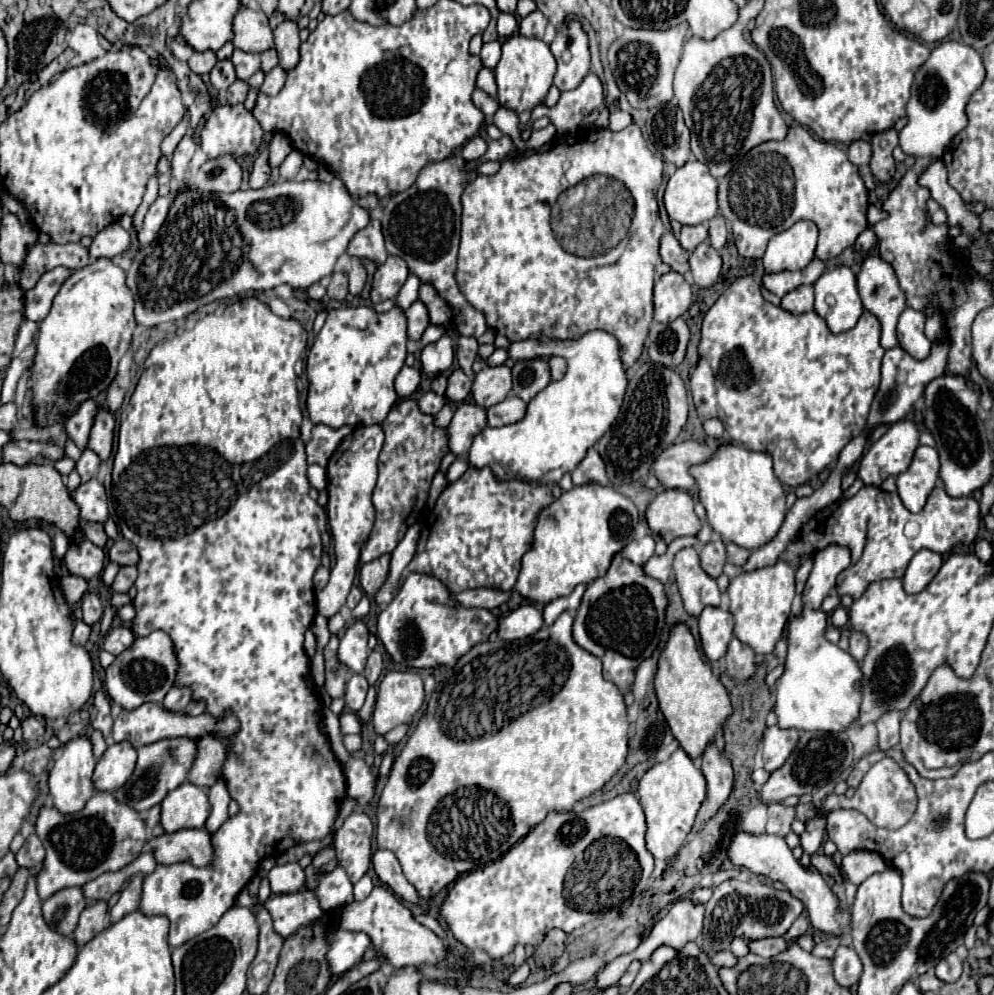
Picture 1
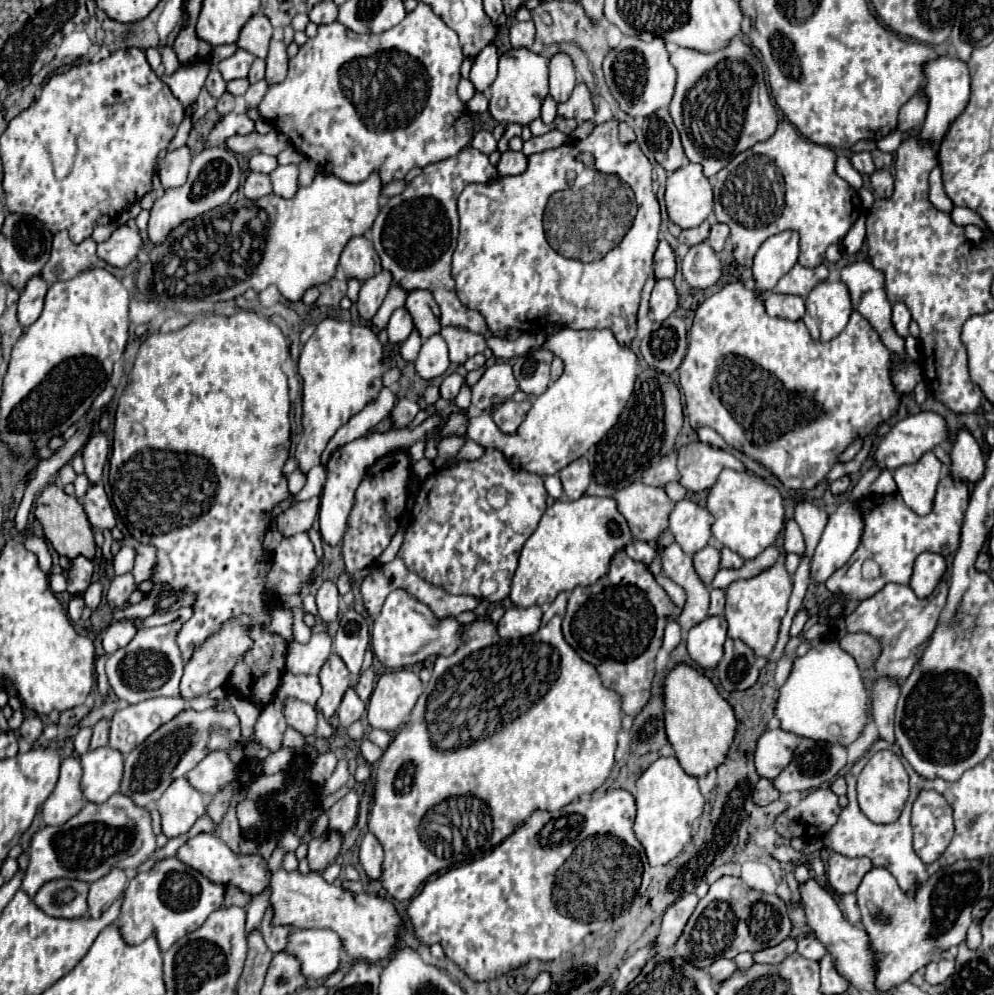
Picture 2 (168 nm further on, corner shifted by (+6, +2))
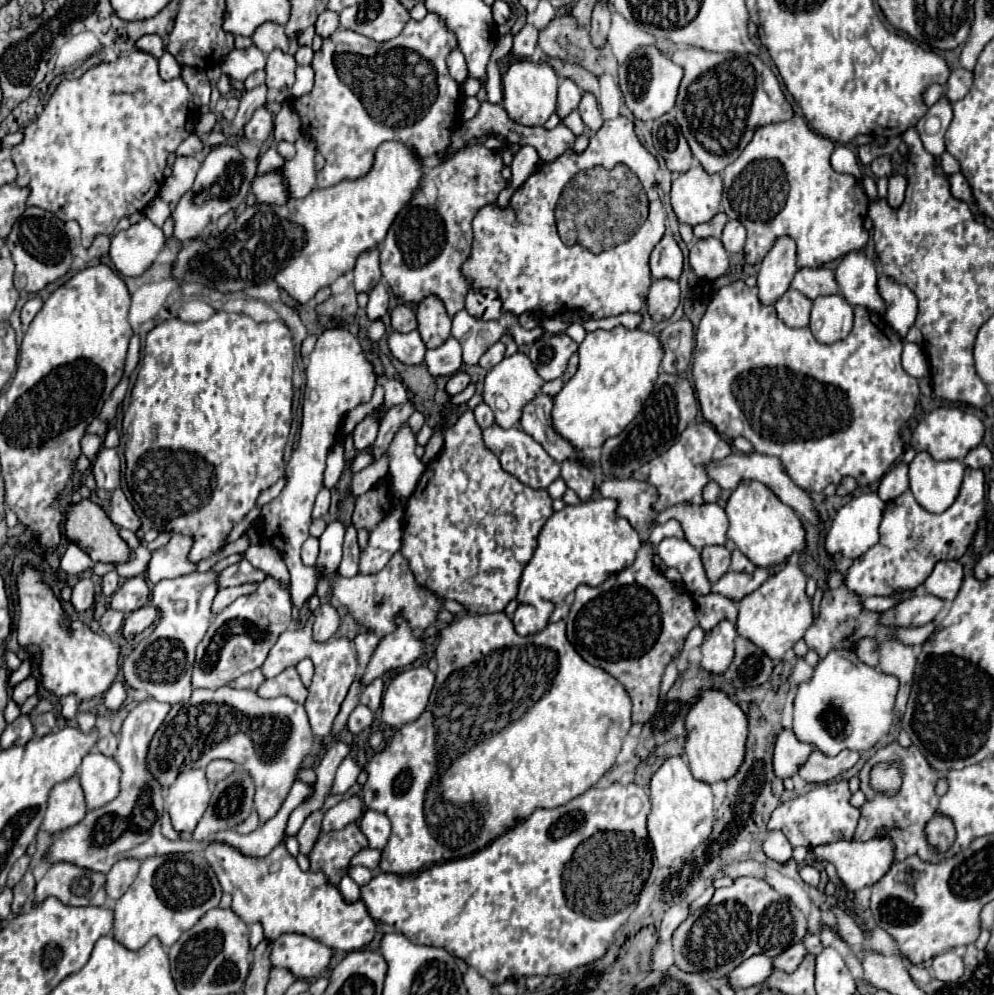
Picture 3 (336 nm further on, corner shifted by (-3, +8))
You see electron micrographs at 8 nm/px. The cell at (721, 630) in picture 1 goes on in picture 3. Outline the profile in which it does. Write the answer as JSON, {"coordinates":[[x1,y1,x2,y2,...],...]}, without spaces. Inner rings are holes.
{"coordinates":[[720,621,702,643,702,667,708,673,722,675,734,657,736,627,730,621]]}

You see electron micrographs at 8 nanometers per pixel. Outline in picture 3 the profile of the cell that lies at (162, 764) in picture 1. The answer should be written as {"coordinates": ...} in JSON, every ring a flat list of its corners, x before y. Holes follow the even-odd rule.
{"coordinates":[[228,685,216,691,194,689,186,703,172,705,164,723,158,727,148,751,150,773,164,789,170,787,182,767,188,765,192,769,194,749,196,767,206,767,214,759,228,759,250,771,256,783,256,811,260,823,266,823,278,813,302,761,312,753,314,733,310,731,304,707,290,697,262,699,256,691,240,691]]}

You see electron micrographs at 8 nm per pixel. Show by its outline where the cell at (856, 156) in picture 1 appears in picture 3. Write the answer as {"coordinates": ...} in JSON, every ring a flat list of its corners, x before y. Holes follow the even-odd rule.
{"coordinates":[[878,157,878,159,872,161,870,167,872,167,872,173,876,177,890,177,890,175,894,175,894,167,892,167,890,157]]}

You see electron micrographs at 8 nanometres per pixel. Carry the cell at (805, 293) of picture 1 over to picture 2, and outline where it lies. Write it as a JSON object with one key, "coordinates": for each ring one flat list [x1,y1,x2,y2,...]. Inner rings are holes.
{"coordinates":[[769,295,765,299,765,309,771,317,781,317,789,321,797,321,805,313,805,305,799,295]]}

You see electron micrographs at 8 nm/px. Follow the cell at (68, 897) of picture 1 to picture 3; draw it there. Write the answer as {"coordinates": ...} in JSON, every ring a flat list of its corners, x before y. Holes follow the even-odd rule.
{"coordinates":[[52,863,46,875,36,883,34,905,42,905,44,899,56,897,64,905,104,905,106,903,106,875,88,871,74,863]]}

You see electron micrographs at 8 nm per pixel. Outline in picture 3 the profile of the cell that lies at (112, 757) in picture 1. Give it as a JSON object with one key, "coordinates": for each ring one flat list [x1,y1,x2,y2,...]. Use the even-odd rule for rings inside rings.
{"coordinates":[[98,751,88,753,78,769,88,811,110,803,120,791,120,767,112,757]]}

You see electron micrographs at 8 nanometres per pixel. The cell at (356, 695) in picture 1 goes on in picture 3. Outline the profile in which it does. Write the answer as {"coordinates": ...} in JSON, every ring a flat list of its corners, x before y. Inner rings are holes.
{"coordinates":[[358,705,358,707,350,713,350,719,348,719,348,731,350,731,352,735,360,733,362,729,366,729,366,727,372,725,372,719,374,719,372,711,370,711,366,705]]}

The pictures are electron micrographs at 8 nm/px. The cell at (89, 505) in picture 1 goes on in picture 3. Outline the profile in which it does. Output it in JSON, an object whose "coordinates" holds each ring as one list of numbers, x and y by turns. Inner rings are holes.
{"coordinates":[[116,489,112,493,112,501,110,501,110,519,114,525,130,529,130,531,138,531,142,527,140,517,134,513,134,507,130,505,130,501,126,499,126,495,122,493,122,489]]}

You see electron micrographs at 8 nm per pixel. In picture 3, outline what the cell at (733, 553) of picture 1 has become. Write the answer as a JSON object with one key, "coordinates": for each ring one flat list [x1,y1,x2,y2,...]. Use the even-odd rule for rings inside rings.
{"coordinates":[[738,549,732,553,732,565,730,565,734,571,740,571,740,573,750,573,756,569,756,565,746,557,742,555]]}

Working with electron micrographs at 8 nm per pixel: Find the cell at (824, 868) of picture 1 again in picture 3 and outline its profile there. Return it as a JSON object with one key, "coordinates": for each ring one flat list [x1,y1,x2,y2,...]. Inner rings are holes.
{"coordinates":[[770,831,768,839,762,845,762,851,766,853,768,859,778,861,778,863,786,863,788,859,792,859,793,848,786,841,786,837,778,831]]}

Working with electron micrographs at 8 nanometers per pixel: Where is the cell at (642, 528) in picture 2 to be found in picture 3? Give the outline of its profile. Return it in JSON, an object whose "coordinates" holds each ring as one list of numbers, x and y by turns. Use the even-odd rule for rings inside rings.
{"coordinates":[[606,479,600,483,598,491,602,497,618,501,616,515,628,519,640,535,650,531,652,519,656,517,652,503,658,499,658,491,650,483,636,479]]}

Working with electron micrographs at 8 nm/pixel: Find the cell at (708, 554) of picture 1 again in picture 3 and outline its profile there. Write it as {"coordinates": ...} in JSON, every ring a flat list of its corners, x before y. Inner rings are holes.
{"coordinates":[[710,545,702,549,702,563,710,583,716,583,730,567,730,551,720,545]]}

